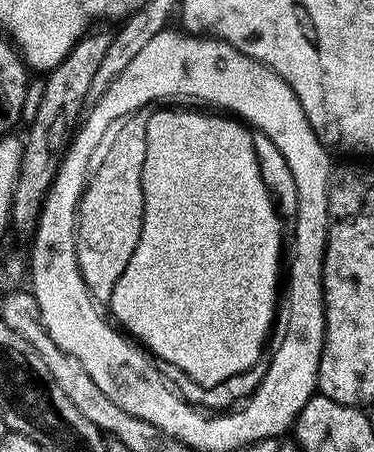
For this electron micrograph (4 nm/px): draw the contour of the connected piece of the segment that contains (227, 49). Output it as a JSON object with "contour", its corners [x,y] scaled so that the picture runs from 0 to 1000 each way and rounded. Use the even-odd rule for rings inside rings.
{"contour":[[[489,66],[460,69],[412,75],[396,100],[348,135],[348,146],[337,146],[337,155],[305,173],[294,199],[283,199],[262,228],[233,241],[182,334],[171,338],[160,389],[219,387],[246,343],[270,334],[305,279],[374,239],[417,235],[430,226],[519,221],[535,212],[540,228],[570,230],[578,237],[570,241],[596,241],[602,250],[660,270],[687,294],[706,292],[709,305],[749,334],[781,387],[781,407],[791,414],[791,533],[781,540],[781,586],[765,593],[770,639],[762,646],[757,639],[743,673],[743,726],[759,737],[749,743],[749,763],[695,852],[676,863],[674,878],[655,889],[644,912],[620,912],[612,920],[553,920],[540,905],[500,894],[428,834],[425,819],[414,814],[420,808],[329,732],[278,710],[246,655],[257,664],[297,666],[305,642],[299,549],[289,549],[289,558],[267,558],[267,549],[257,549],[257,513],[267,513],[267,531],[278,531],[278,540],[299,540],[299,442],[267,442],[267,451],[289,451],[289,460],[267,469],[257,504],[246,504],[246,451],[209,451],[203,558],[193,551],[187,489],[128,476],[110,485],[83,533],[80,644],[102,668],[107,701],[134,748],[144,748],[144,757],[166,765],[176,783],[219,801],[219,812],[238,823],[241,836],[251,836],[251,847],[275,863],[283,881],[326,898],[337,916],[358,916],[358,925],[401,934],[422,954],[439,958],[447,947],[770,942],[848,865],[845,830],[866,772],[866,555],[877,542],[877,405],[893,361],[877,347],[885,345],[880,330],[866,325],[850,296],[840,296],[786,199],[775,199],[770,184],[733,164],[733,155],[647,119],[599,88],[543,75],[505,75]]]}

